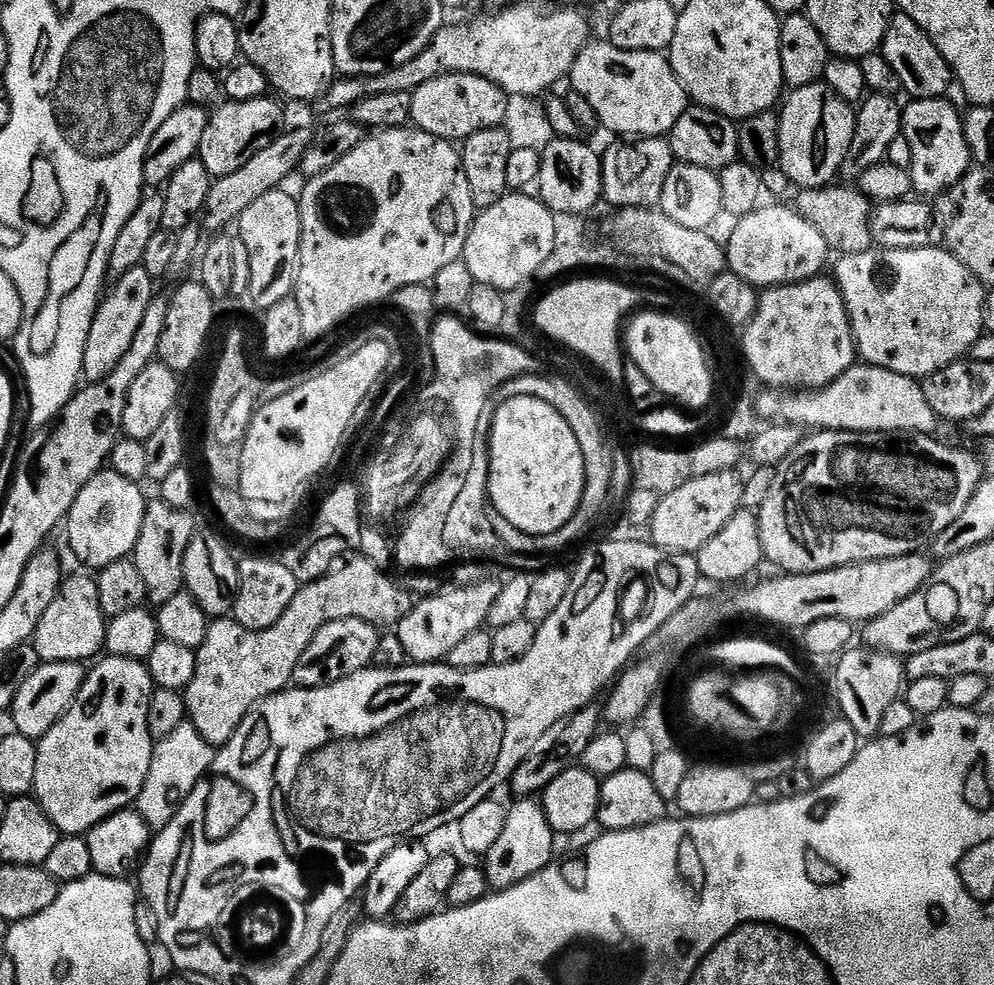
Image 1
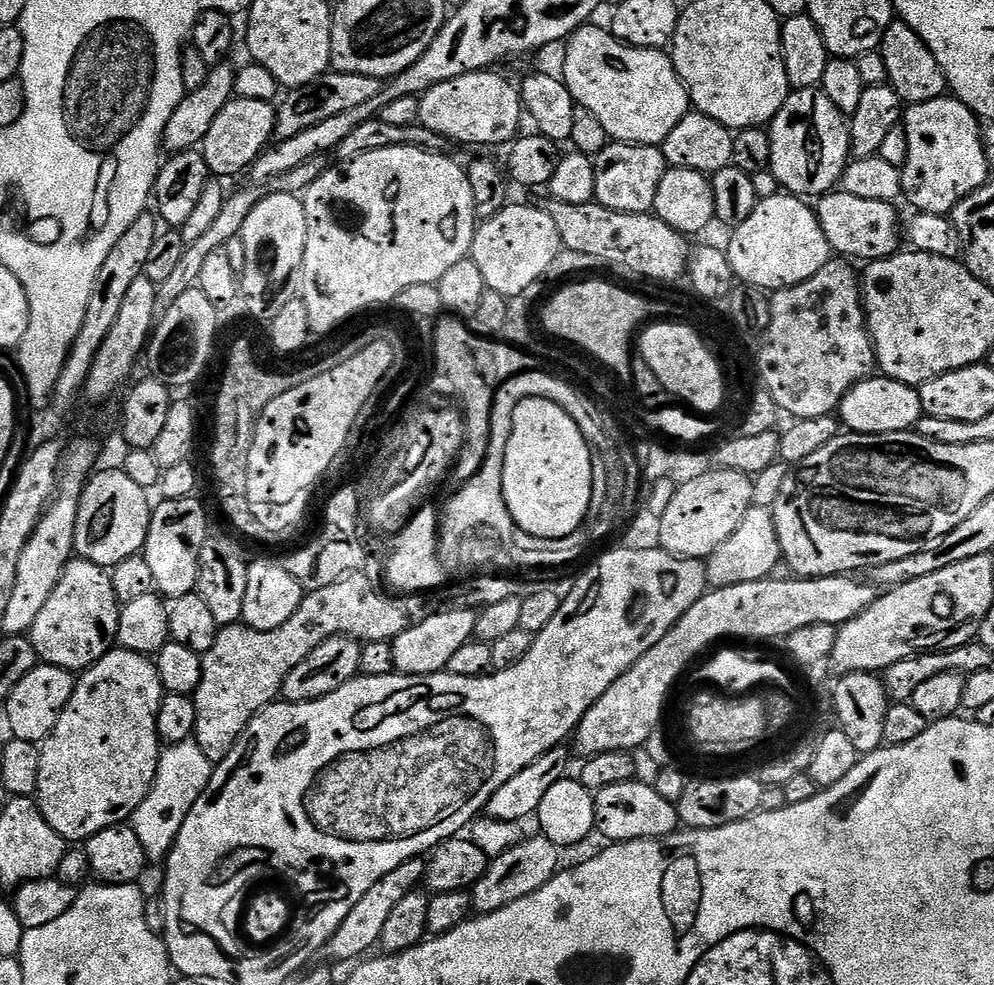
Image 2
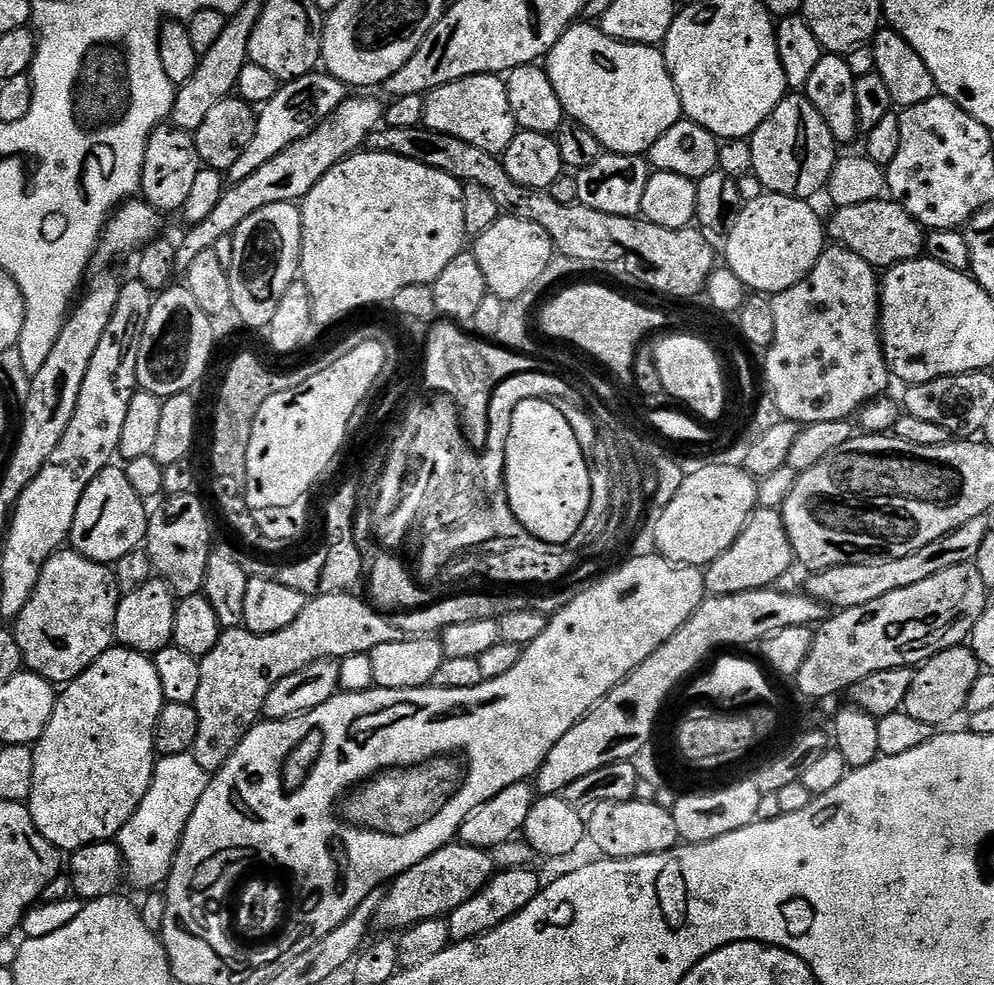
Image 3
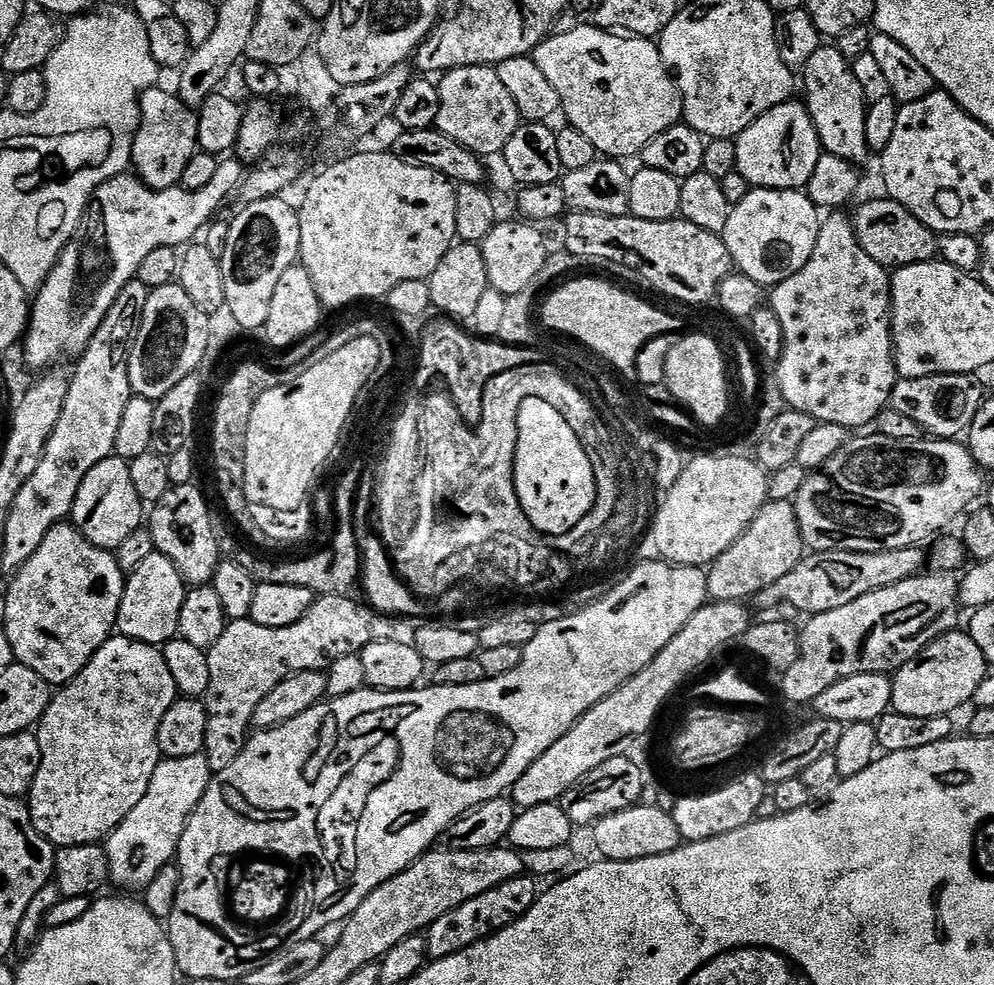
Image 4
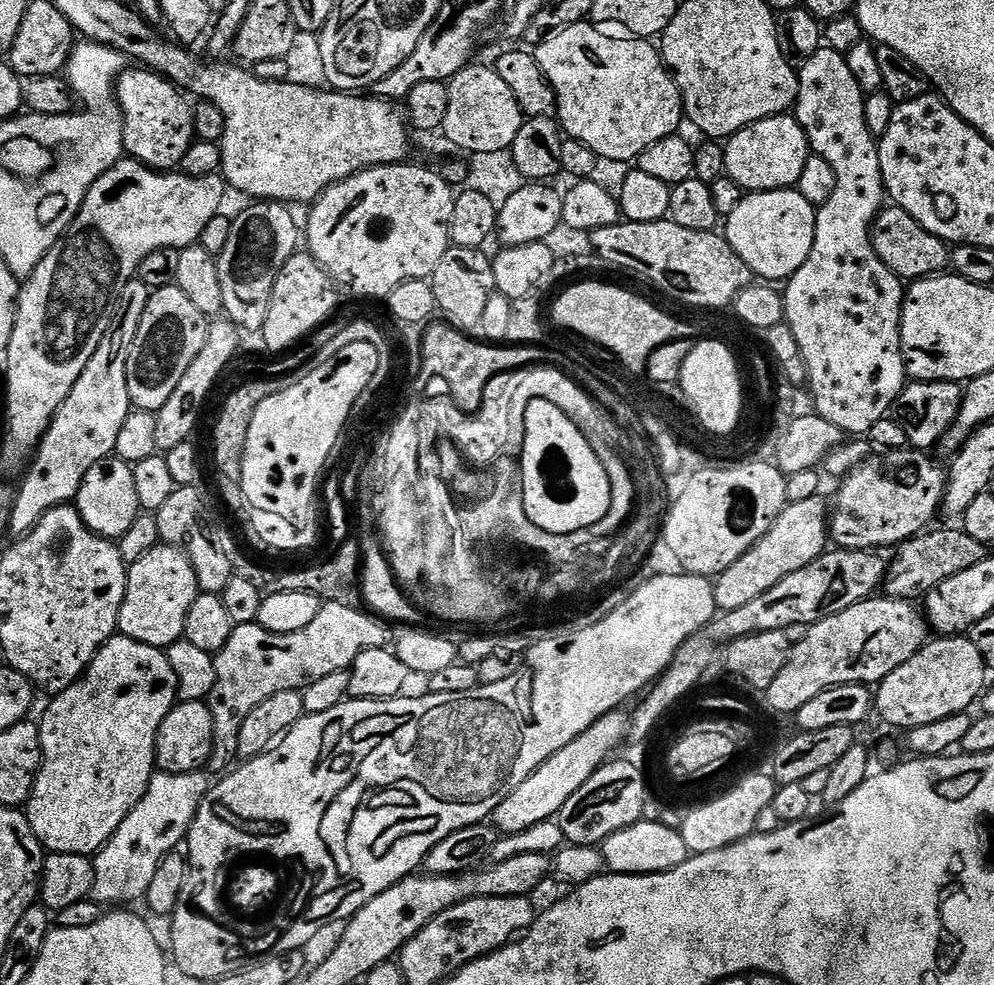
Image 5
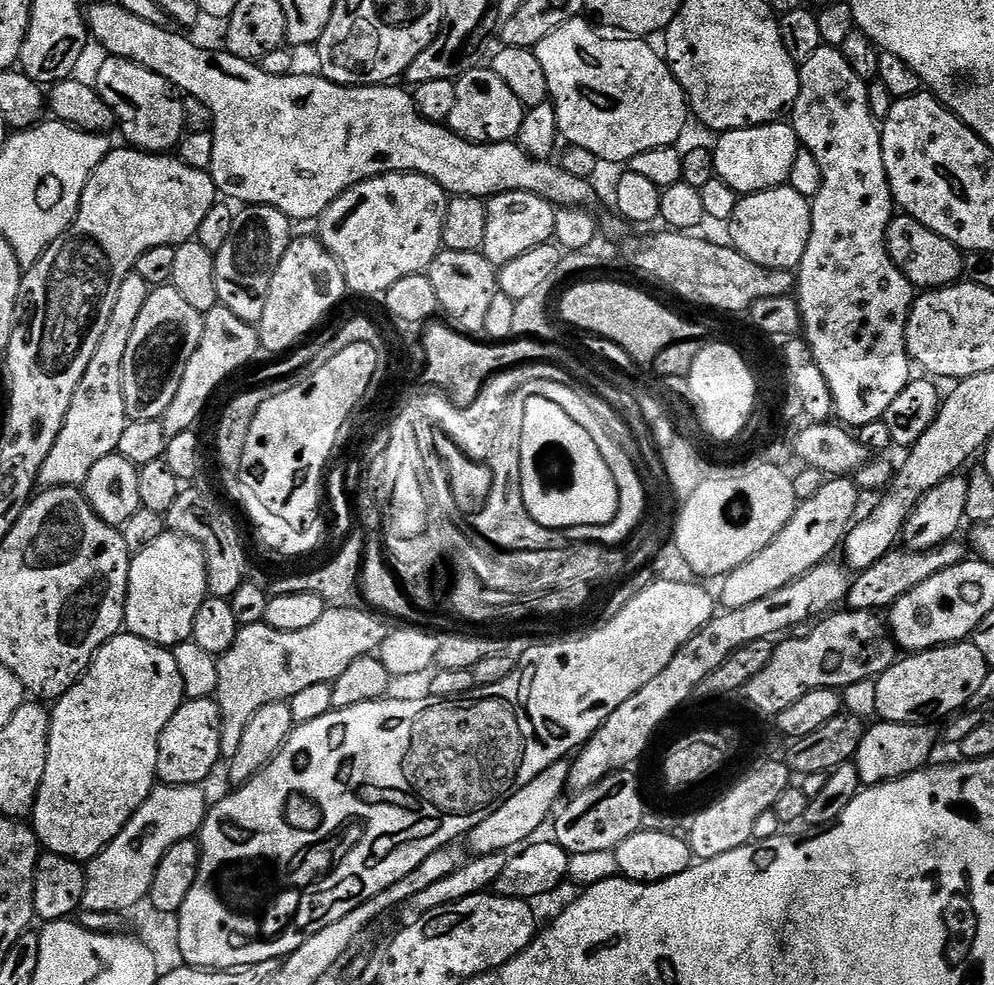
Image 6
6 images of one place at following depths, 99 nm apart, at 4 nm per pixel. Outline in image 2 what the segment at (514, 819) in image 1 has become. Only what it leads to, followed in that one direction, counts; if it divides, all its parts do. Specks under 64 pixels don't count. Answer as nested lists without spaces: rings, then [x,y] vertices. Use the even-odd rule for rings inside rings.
[[[539,834],[533,840],[521,839],[500,856],[489,859],[488,868],[470,889],[472,907],[477,913],[497,912],[546,886],[552,880],[554,870],[562,863],[561,849]]]

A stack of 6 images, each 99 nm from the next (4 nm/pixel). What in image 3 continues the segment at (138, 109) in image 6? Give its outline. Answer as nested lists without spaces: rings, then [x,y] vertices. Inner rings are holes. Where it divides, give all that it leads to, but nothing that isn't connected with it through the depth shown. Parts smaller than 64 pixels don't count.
[[[160,126],[148,139],[142,162],[140,192],[151,208],[161,214],[179,213],[190,195],[191,183],[201,170],[200,155],[196,149],[193,133],[175,126]]]

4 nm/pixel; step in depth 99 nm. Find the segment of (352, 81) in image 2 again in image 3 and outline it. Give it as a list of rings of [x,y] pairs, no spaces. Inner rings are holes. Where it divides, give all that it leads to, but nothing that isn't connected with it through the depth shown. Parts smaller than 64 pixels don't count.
[[[313,70],[296,80],[281,83],[278,94],[274,94],[274,98],[270,98],[270,102],[266,102],[259,109],[254,138],[250,138],[246,150],[242,150],[242,154],[234,162],[234,166],[228,169],[227,179],[232,184],[237,184],[242,182],[242,178],[254,174],[254,170],[258,170],[258,166],[266,166],[266,162],[270,162],[270,158],[274,158],[274,154],[282,154],[282,150],[286,150],[286,146],[290,146],[294,142],[302,140],[306,134],[310,134],[320,121],[334,110],[338,110],[338,106],[348,99],[349,95],[348,85],[343,84],[338,78],[329,76],[324,70]]]

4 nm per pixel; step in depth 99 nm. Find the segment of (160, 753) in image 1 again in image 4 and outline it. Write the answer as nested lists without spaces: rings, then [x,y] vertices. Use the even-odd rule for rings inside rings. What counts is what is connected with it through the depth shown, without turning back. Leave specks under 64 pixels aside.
[[[203,754],[161,759],[146,794],[142,794],[142,802],[138,802],[138,806],[134,806],[134,810],[130,810],[130,814],[126,814],[120,825],[106,837],[108,874],[113,885],[129,888],[132,894],[139,893],[158,878],[158,870],[177,859],[184,827],[202,794],[206,794],[213,775]]]

